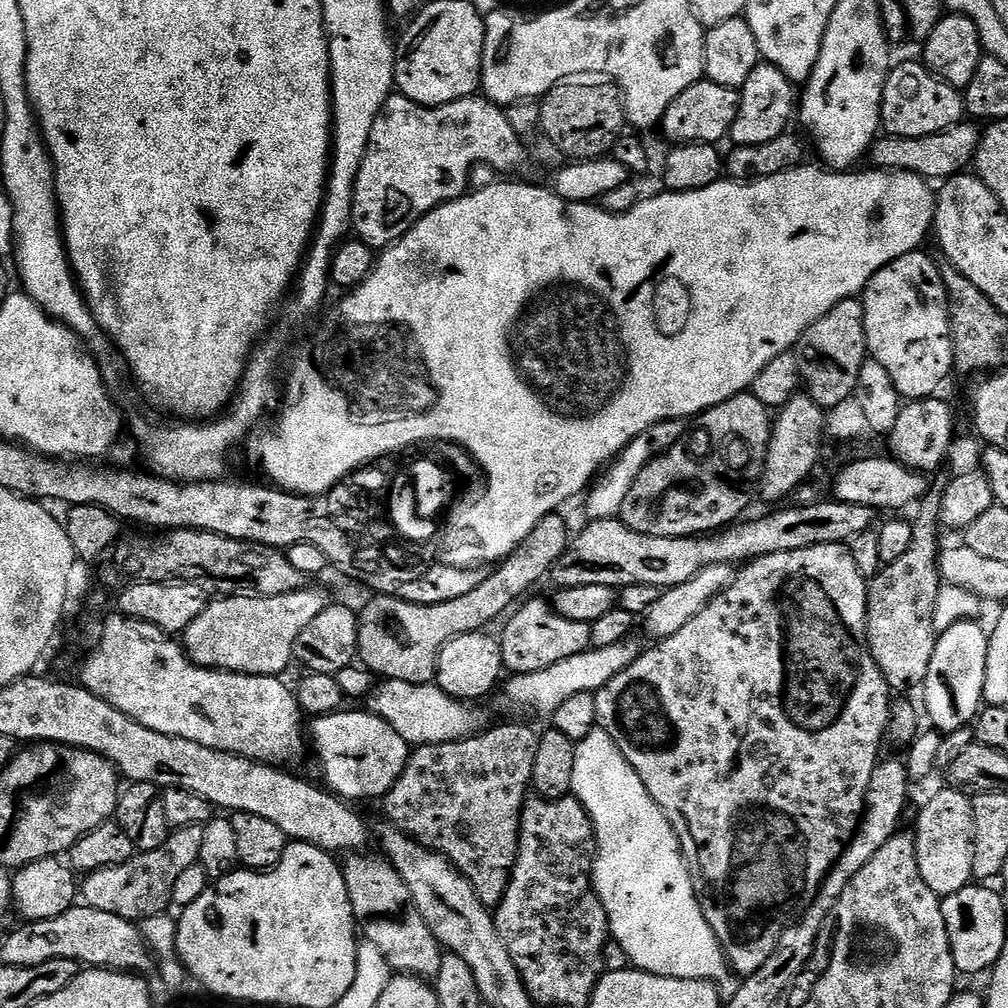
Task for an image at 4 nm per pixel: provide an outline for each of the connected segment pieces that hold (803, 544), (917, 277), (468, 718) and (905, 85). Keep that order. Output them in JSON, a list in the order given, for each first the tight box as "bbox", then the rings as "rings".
[{"bbox":[550,498,877,590],"rings":[[[835,498],[822,500],[811,504],[797,503],[796,508],[781,507],[769,511],[772,512],[769,516],[737,522],[719,534],[701,534],[687,538],[642,534],[638,530],[627,528],[619,518],[594,520],[585,523],[585,528],[573,540],[571,537],[560,563],[552,569],[550,576],[557,580],[560,588],[610,586],[619,590],[631,584],[649,584],[663,590],[678,586],[715,564],[738,566],[766,554],[806,550],[810,546],[848,544],[858,538],[858,534],[873,531],[877,523],[877,509],[847,504]]]},{"bbox":[862,250,954,401],"rings":[[[917,250],[878,270],[862,293],[869,357],[882,364],[905,401],[935,397],[940,383],[954,372],[952,315],[948,312],[948,291],[944,289],[940,269],[941,265],[935,264],[924,250]]]},{"bbox":[370,678,485,746],"rings":[[[384,678],[373,688],[370,703],[371,712],[390,722],[390,726],[394,726],[394,730],[398,730],[410,746],[453,744],[455,740],[467,740],[477,735],[485,727],[484,712],[480,706],[466,700],[456,700],[435,682],[415,684]]]},{"bbox":[880,63,965,138],"rings":[[[923,63],[900,64],[891,69],[884,87],[880,107],[882,128],[889,136],[902,138],[926,138],[930,134],[944,132],[965,119],[964,97],[961,89],[951,88],[942,82]]]}]

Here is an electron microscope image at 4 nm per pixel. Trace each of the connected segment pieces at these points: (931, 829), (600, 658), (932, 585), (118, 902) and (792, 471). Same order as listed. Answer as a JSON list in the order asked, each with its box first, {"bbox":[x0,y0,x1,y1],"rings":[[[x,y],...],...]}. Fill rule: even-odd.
[{"bbox":[914,787,974,898],"rings":[[[945,787],[943,791],[929,798],[914,827],[922,882],[926,882],[926,886],[930,886],[930,890],[941,898],[967,888],[974,880],[974,814],[971,799],[955,788]]]},{"bbox":[503,638,642,718],"rings":[[[629,638],[622,642],[614,642],[614,646],[602,646],[601,648],[589,647],[587,652],[582,654],[574,654],[574,658],[566,658],[562,662],[554,662],[554,666],[546,666],[546,670],[538,670],[534,674],[522,674],[521,676],[512,674],[507,677],[506,683],[503,685],[504,696],[512,704],[521,704],[528,712],[537,712],[544,718],[551,717],[554,710],[558,710],[558,706],[562,706],[562,702],[566,702],[566,698],[571,698],[574,694],[582,694],[583,692],[597,693],[601,688],[605,688],[615,676],[622,674],[622,670],[626,670],[626,666],[630,666],[637,660],[642,651],[642,645],[636,641],[636,638]]]},{"bbox":[868,483,945,690],"rings":[[[933,483],[924,499],[919,501],[920,513],[912,520],[914,538],[910,542],[910,550],[898,558],[898,562],[883,565],[877,576],[871,577],[868,585],[868,645],[872,651],[874,662],[878,662],[889,687],[898,690],[921,687],[927,677],[931,659],[934,658],[938,634],[934,630],[934,606],[938,602],[938,594],[942,587],[940,579],[940,532],[942,521],[940,507],[943,504],[945,485]]]},{"bbox":[82,824,203,922],"rings":[[[202,824],[169,831],[166,842],[162,842],[158,850],[140,852],[118,866],[87,873],[82,880],[83,903],[94,910],[106,910],[106,914],[118,914],[118,918],[133,922],[168,912],[177,879],[199,861],[203,833]]]},{"bbox":[758,391,826,506],"rings":[[[807,391],[797,392],[786,406],[775,413],[772,433],[764,459],[764,469],[758,489],[759,499],[776,506],[787,496],[795,497],[809,483],[812,471],[820,460],[820,447],[826,441],[826,412],[809,398]]]}]

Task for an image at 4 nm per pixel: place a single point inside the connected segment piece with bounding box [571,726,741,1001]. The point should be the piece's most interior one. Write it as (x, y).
(654, 914)

